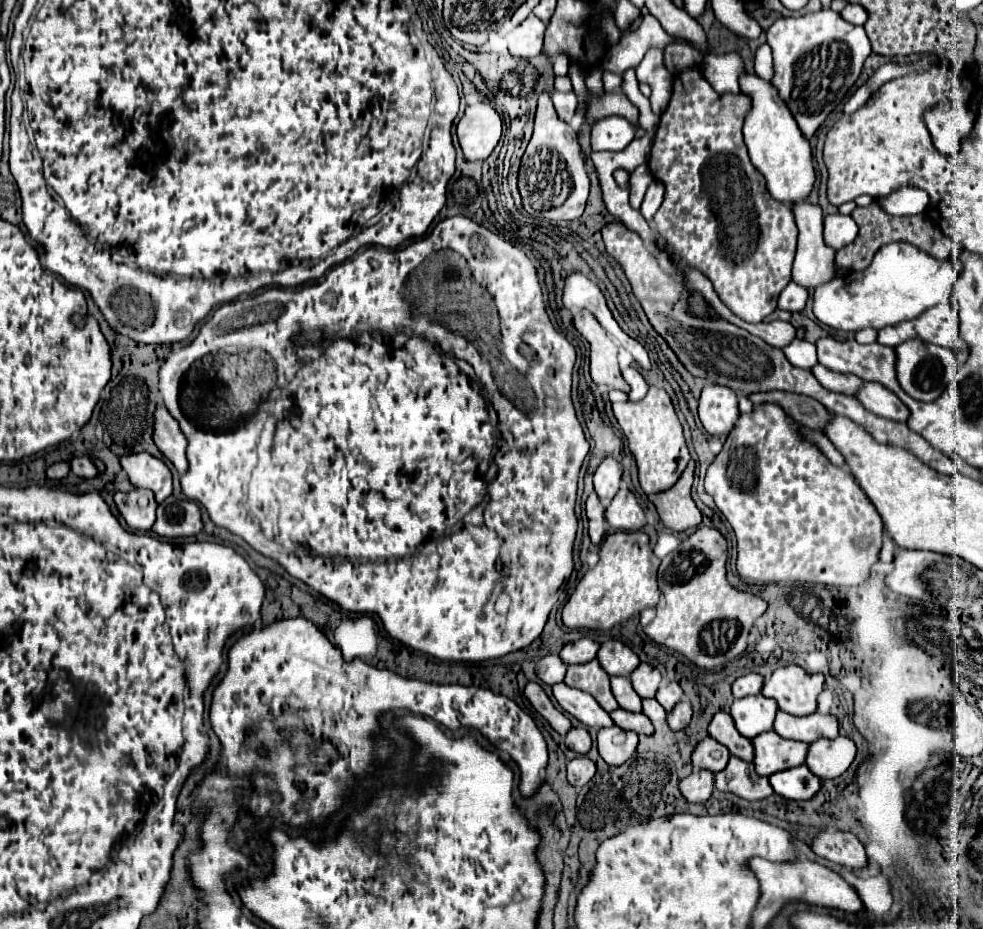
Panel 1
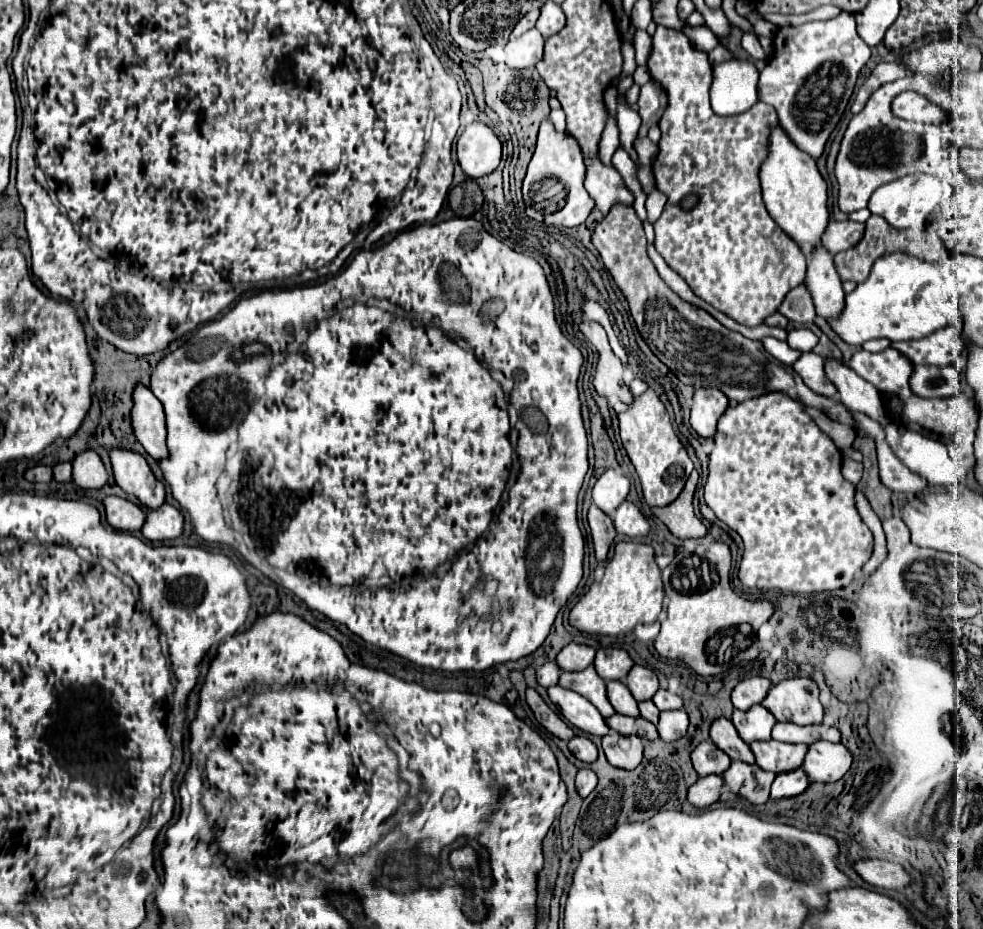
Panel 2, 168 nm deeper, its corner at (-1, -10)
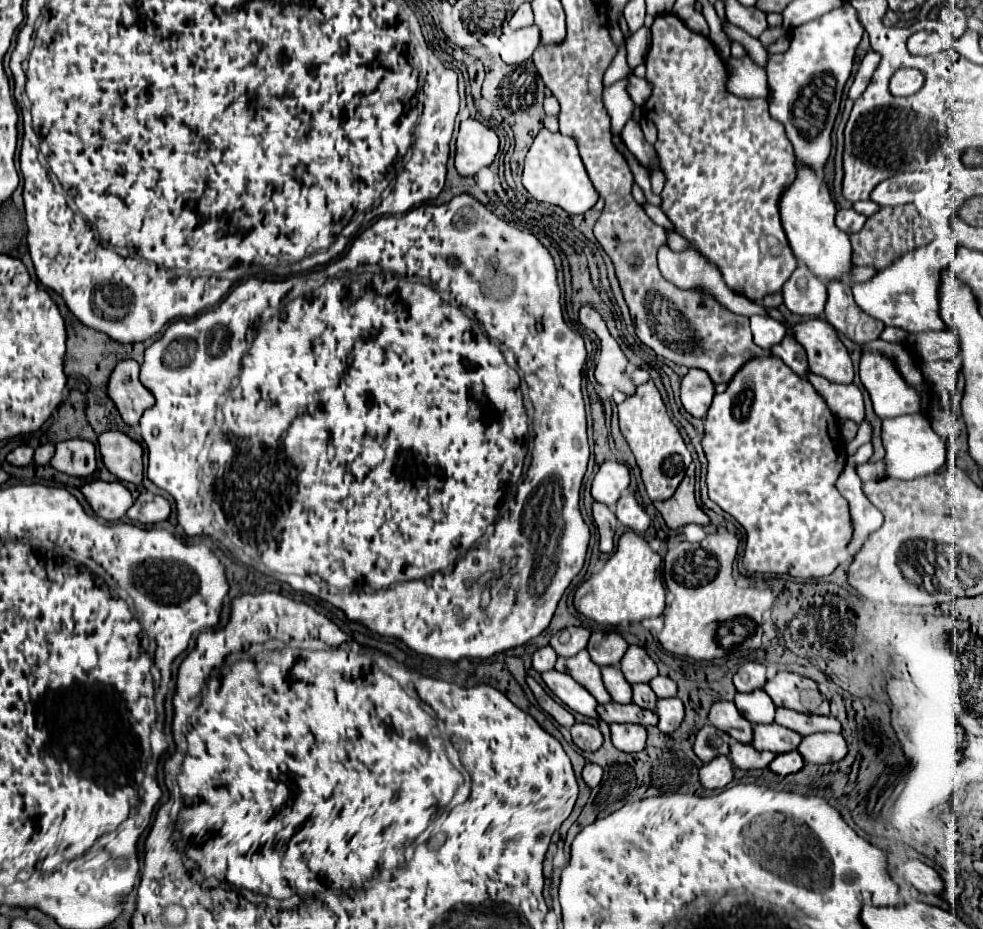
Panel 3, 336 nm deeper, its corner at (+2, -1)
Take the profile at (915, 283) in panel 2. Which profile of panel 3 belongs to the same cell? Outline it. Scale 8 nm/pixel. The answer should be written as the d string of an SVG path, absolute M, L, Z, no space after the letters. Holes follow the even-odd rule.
M946 234L938 238L938 242L934 240L928 246L910 250L906 256L898 258L894 266L880 270L870 282L854 284L856 304L872 318L882 320L886 326L896 326L910 334L946 330L948 326L942 322L942 318L938 318L938 278L934 278L934 270L938 270L938 266L950 266L956 250L958 240Z

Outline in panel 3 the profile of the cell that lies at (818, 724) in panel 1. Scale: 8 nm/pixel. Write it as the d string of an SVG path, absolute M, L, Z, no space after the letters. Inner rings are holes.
M778 708L776 722L802 736L808 736L814 732L840 732L840 722L834 716L802 714L802 712L794 712L790 708Z

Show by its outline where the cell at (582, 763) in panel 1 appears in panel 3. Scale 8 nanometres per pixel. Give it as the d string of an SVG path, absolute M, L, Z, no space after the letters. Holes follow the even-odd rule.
M586 764L584 766L584 770L582 770L582 778L584 778L584 782L590 786L590 788L594 788L594 786L598 786L600 784L600 780L602 780L602 768L598 766L598 764Z

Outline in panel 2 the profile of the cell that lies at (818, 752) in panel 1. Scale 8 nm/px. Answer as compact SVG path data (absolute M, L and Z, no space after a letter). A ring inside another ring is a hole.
M817 741L809 747L809 753L803 761L803 771L811 781L835 783L851 767L851 753L843 743Z

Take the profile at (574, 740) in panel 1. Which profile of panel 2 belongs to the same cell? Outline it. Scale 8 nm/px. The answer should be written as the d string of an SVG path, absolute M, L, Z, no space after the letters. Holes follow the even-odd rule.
M573 737L569 741L569 751L583 763L593 763L597 759L597 747L587 737Z

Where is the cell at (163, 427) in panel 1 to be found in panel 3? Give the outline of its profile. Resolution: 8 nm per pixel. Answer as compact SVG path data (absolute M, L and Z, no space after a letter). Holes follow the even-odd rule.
M124 358L116 364L108 378L108 396L114 400L122 420L136 426L142 412L154 404L154 396L138 380L140 364L136 360Z

